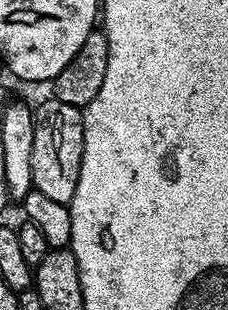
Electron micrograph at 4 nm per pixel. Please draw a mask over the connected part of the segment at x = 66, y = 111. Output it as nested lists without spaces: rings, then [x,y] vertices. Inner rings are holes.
[[[48,98],[40,108],[34,109],[35,133],[33,134],[33,187],[49,198],[70,205],[77,190],[83,153],[83,113],[80,109]]]

